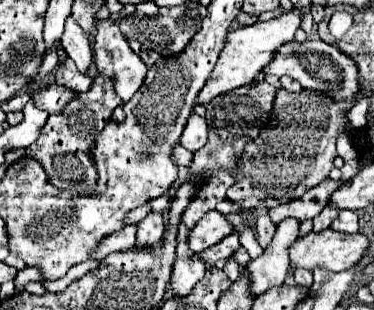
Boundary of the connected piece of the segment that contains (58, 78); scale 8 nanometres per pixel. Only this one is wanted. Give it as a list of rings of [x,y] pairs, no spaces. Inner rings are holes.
[[[66,61],[64,65],[60,65],[60,69],[54,75],[54,81],[60,83],[60,85],[66,85],[66,87],[78,91],[78,93],[86,93],[92,87],[92,79],[88,75],[80,73],[76,69],[76,65],[70,63],[70,61]]]

